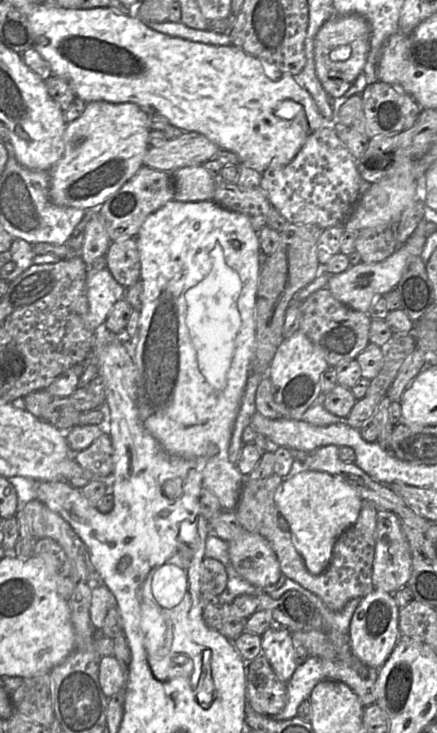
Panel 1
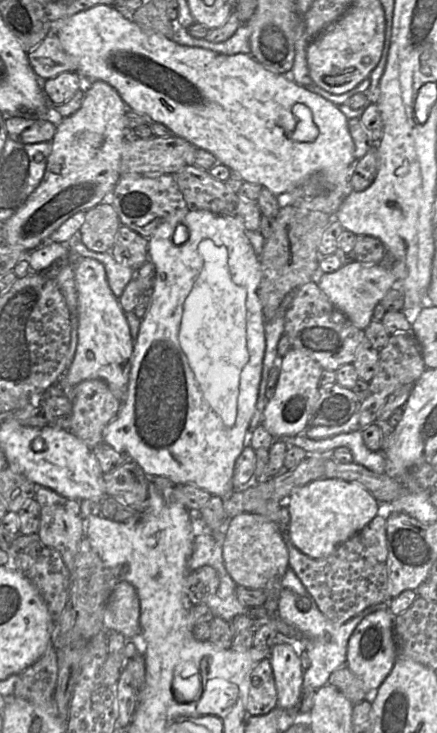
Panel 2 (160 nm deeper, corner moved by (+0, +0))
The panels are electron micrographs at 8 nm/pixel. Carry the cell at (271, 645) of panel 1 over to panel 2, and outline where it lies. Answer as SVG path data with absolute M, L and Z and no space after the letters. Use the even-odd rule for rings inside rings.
M279 642L270 649L268 657L275 679L277 706L284 709L297 709L303 693L301 650L290 642Z

